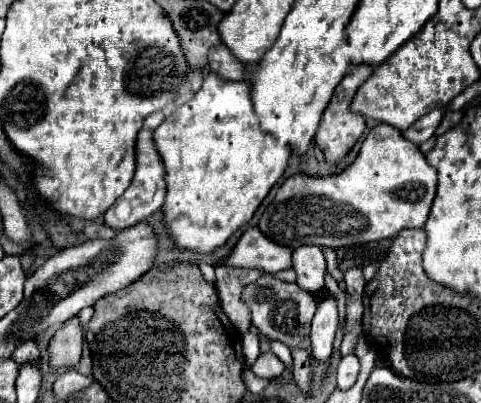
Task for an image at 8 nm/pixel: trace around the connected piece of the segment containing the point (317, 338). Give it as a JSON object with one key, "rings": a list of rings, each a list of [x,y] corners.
{"rings":[[[333,294],[325,296],[317,304],[317,312],[311,322],[311,342],[313,342],[313,358],[321,364],[325,364],[333,350],[333,338],[339,326],[339,312],[337,312],[337,300]]]}

